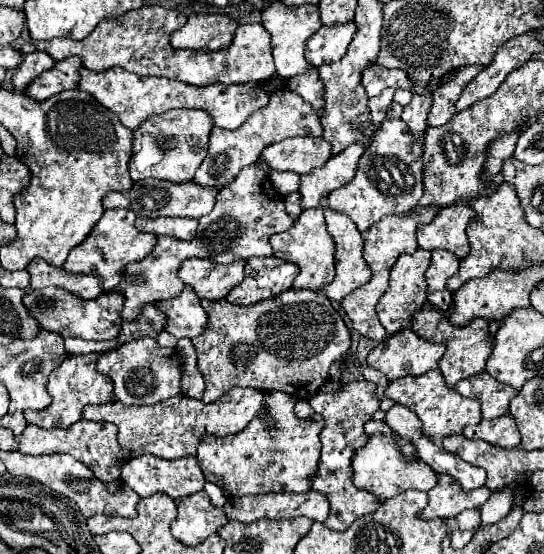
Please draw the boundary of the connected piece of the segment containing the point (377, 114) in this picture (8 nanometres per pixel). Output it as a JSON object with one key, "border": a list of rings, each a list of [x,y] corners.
{"border":[[[386,88],[376,98],[370,98],[370,114],[372,114],[372,122],[374,126],[378,128],[382,124],[382,120],[386,118],[386,112],[388,112],[388,106],[393,100],[395,89]]]}

